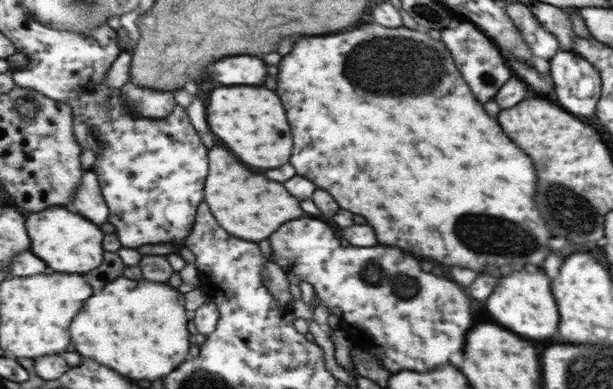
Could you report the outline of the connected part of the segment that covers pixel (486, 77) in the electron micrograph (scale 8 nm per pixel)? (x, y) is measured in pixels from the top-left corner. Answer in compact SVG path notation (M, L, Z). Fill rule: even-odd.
M460 23L453 28L441 29L439 39L448 47L451 55L456 55L456 67L460 67L460 73L464 79L468 79L468 87L476 91L476 99L480 99L480 103L490 101L492 95L496 95L502 83L510 77L510 69L506 67L498 49L472 23Z

